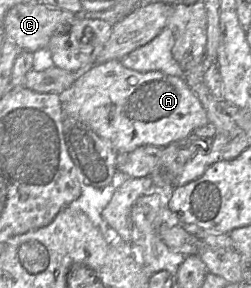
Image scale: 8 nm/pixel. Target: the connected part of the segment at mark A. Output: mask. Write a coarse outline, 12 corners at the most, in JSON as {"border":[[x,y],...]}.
{"border":[[80,72],[65,115],[117,152],[209,122],[184,78]]}

